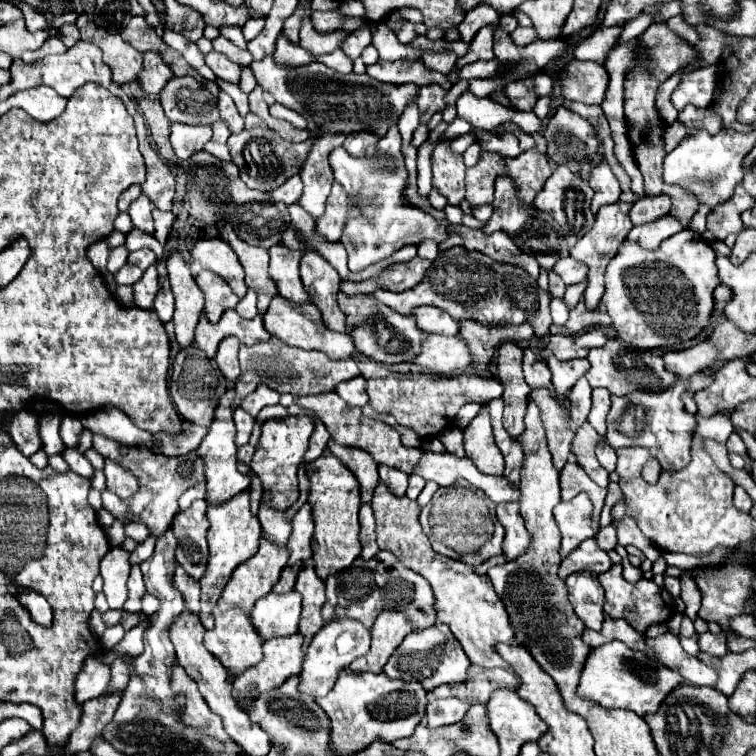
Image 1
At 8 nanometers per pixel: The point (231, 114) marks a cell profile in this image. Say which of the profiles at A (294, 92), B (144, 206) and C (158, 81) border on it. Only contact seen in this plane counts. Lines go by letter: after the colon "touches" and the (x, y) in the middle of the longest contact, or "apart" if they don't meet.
A: apart
B: apart
C: apart

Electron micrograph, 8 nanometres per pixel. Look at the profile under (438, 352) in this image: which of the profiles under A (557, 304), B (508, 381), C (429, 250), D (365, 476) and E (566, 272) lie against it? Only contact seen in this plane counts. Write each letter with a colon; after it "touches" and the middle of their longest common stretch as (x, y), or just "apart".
A: apart
B: apart
C: apart
D: apart
E: apart

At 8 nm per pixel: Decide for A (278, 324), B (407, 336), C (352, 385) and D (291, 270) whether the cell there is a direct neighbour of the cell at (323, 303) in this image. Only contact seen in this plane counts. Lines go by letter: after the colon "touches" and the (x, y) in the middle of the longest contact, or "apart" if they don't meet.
A: touches (322, 320)
B: touches (343, 312)
C: apart
D: touches (300, 278)

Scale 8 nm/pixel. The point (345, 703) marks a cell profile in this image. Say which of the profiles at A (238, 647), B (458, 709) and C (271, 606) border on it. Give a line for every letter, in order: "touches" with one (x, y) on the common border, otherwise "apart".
A: apart
B: touches (425, 709)
C: apart

